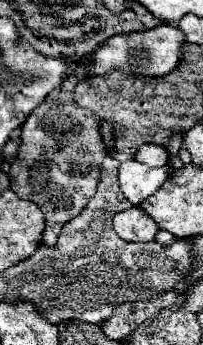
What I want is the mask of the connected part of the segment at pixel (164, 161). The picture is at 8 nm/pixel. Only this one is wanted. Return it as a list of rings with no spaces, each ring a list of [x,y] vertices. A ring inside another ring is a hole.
[[[142,145],[136,151],[134,159],[138,163],[148,165],[148,167],[164,167],[164,165],[168,165],[168,153],[166,153],[166,149],[162,145]]]

